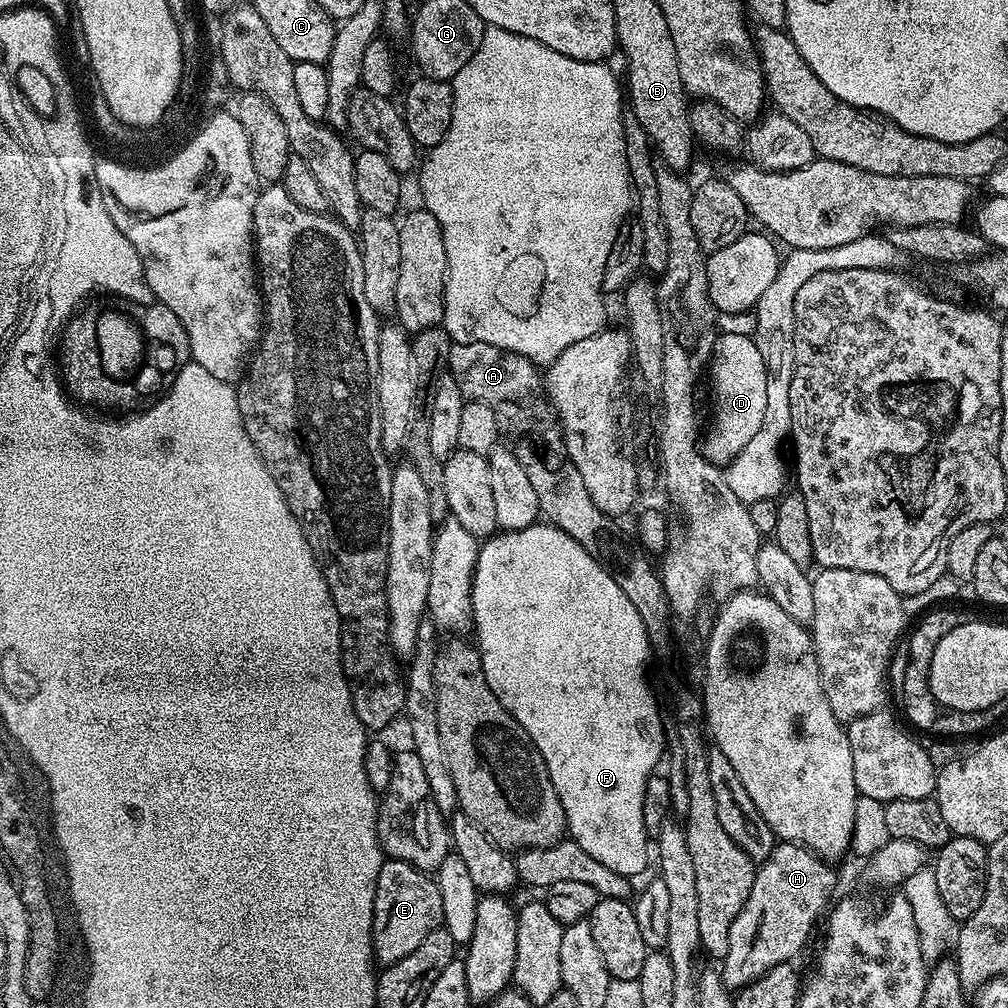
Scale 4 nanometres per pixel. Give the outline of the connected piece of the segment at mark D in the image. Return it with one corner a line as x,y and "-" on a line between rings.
720,332
712,347
710,361
710,376
712,372
712,400
716,405
712,408
712,429
705,431
702,436
702,451
710,463
717,466
727,465
733,460
762,430
762,418
765,417
766,405
766,376
767,366
762,362
761,351
755,346
753,337
746,334
728,334

